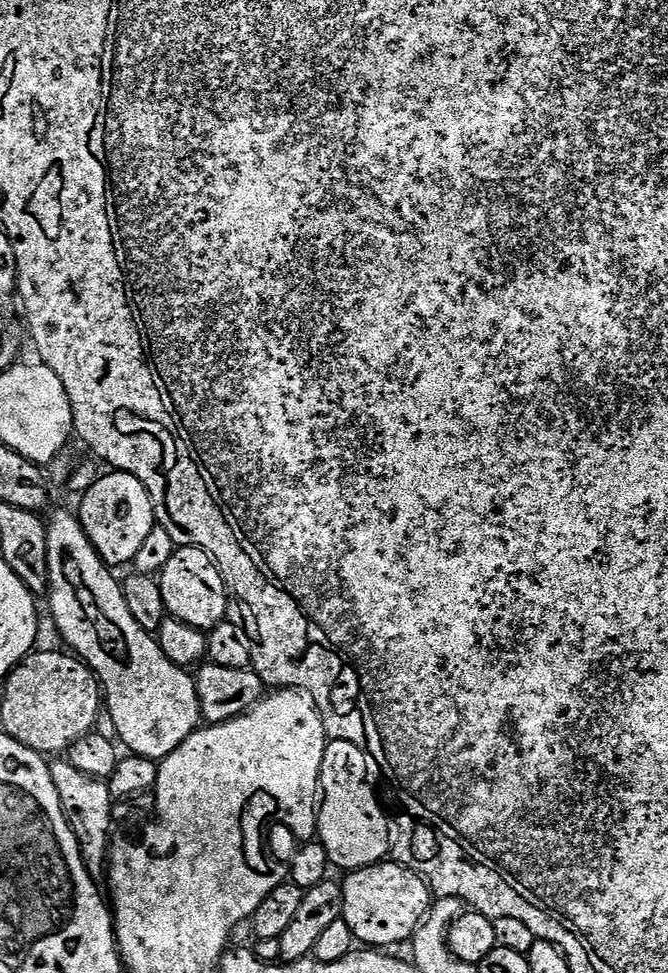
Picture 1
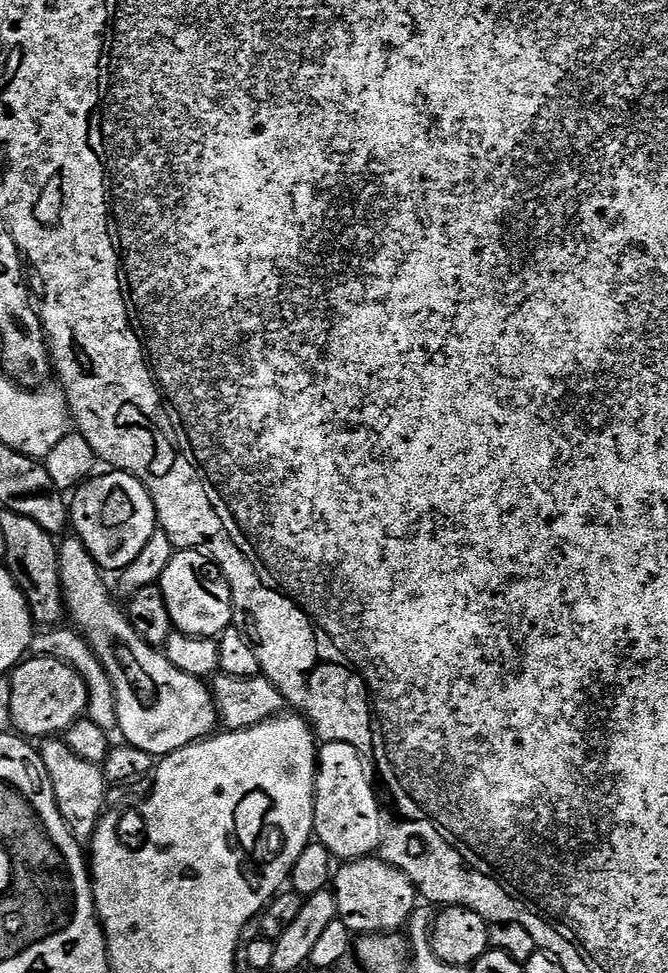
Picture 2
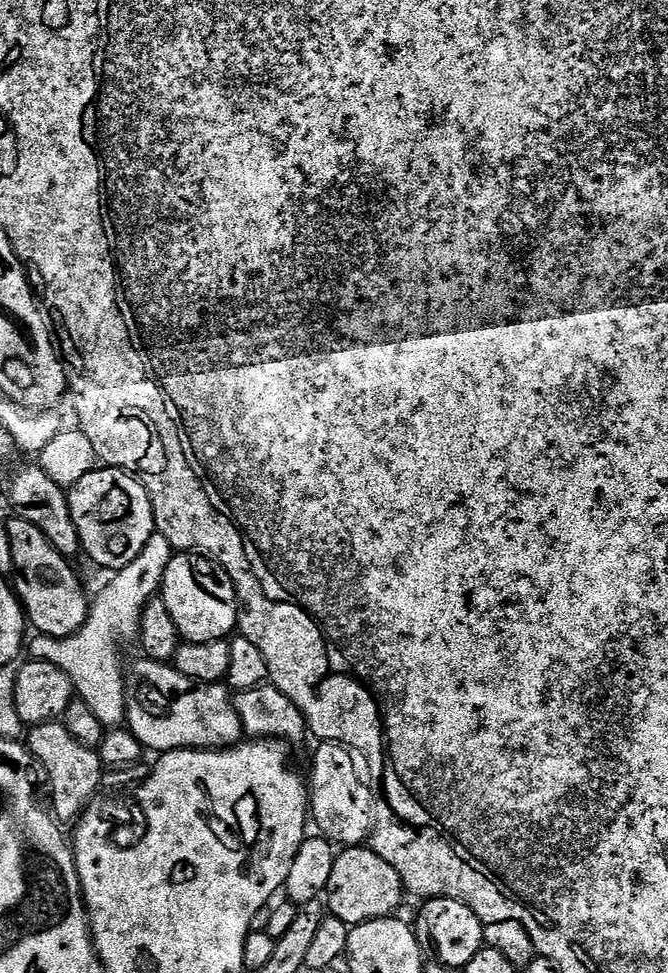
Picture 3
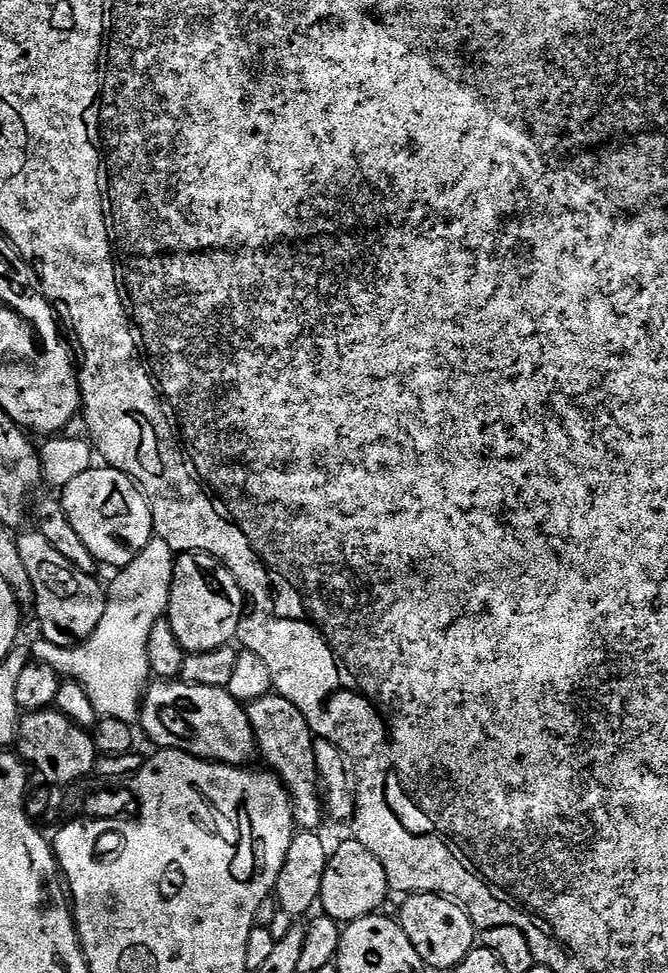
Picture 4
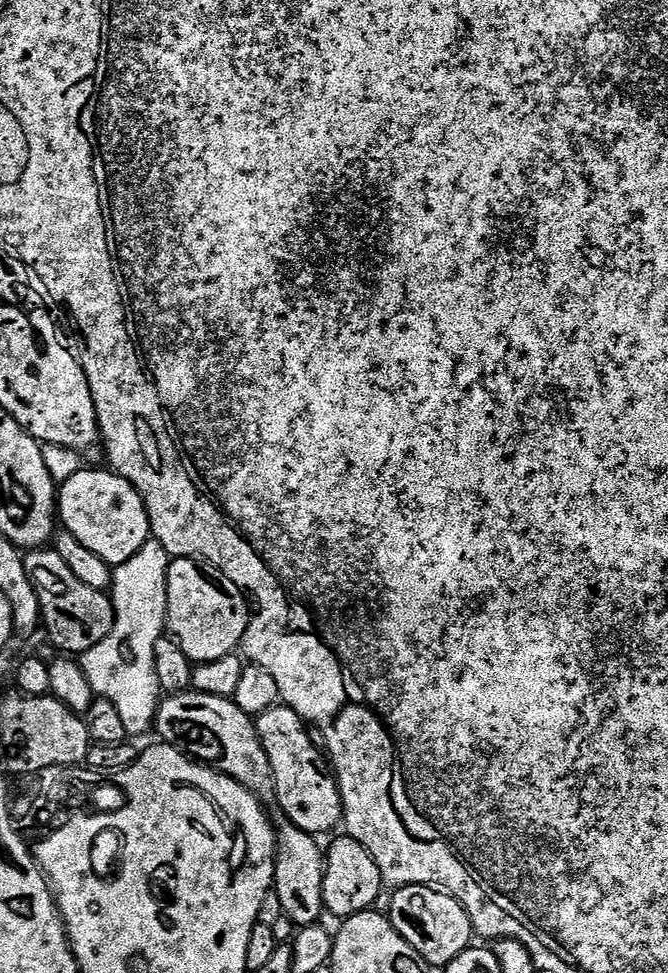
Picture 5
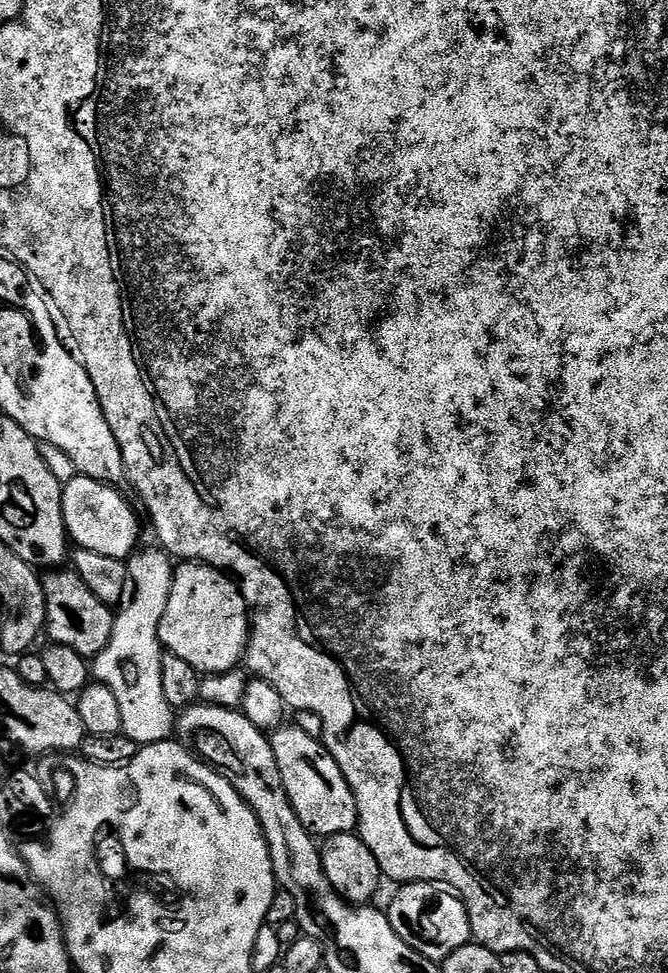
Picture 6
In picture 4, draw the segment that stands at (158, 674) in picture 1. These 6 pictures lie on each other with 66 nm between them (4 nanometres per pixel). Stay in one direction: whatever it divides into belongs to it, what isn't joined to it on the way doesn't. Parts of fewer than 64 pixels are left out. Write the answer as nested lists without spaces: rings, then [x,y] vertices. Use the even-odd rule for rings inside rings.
[[[160,680],[147,689],[142,701],[139,723],[144,723],[144,732],[157,745],[157,749],[177,748],[199,756],[201,760],[211,760],[218,764],[244,766],[252,755],[257,755],[258,747],[255,730],[252,728],[245,705],[230,695],[227,688],[186,684],[183,680]]]

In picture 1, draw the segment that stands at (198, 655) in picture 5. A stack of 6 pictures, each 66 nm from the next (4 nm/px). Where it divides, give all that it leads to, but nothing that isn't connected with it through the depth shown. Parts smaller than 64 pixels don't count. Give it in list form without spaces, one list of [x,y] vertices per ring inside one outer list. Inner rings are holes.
[[[177,548],[159,575],[160,589],[165,611],[177,620],[186,622],[210,632],[225,621],[228,612],[228,600],[214,600],[214,582],[216,567],[210,550],[201,548]]]

